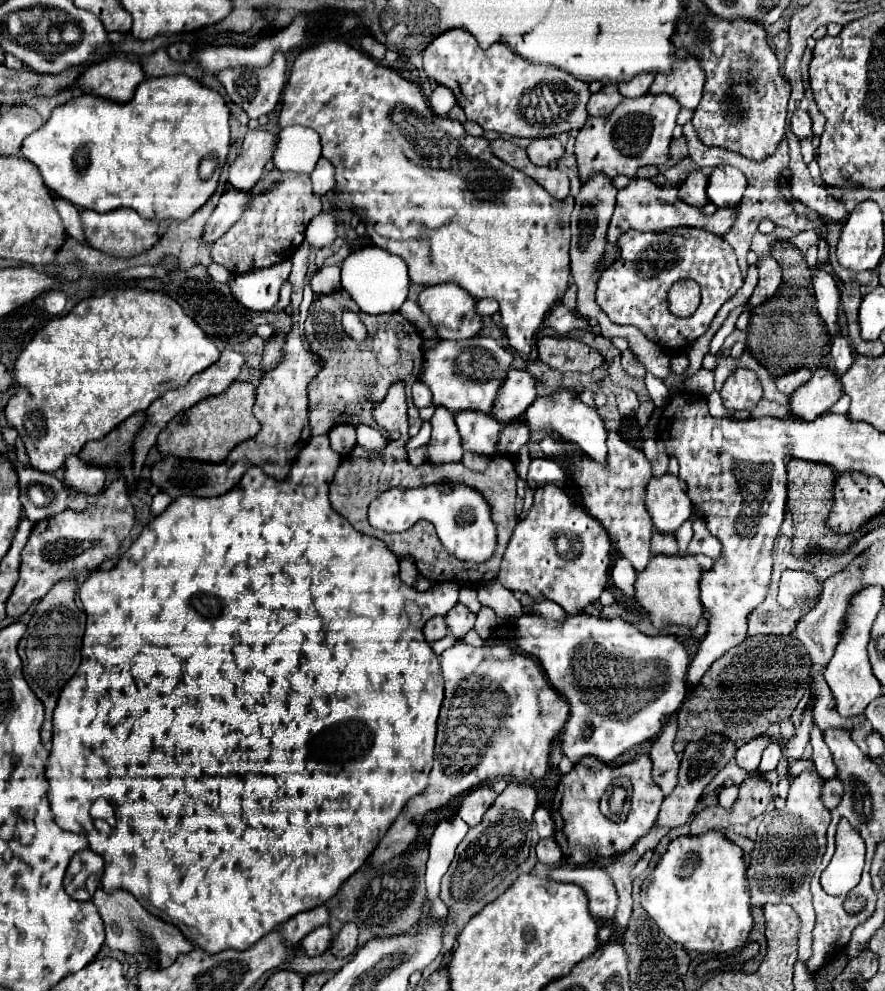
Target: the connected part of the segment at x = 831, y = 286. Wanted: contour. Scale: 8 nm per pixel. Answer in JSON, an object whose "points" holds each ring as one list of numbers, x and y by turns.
{"points":[[817,270,813,278,813,288,815,288,815,300,817,300,817,310,821,312,821,320,825,322,825,328,829,328,829,338,837,334,837,318,839,318,839,290,833,280,823,270]]}

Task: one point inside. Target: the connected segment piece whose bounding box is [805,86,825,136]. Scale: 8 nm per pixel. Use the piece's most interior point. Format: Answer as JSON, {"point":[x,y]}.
{"point":[818,119]}

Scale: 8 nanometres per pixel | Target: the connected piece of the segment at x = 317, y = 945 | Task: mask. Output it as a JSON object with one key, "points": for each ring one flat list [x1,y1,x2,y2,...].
{"points":[[319,926,317,930,309,932,303,940,301,940,301,950,307,954,307,956,321,956,327,948,329,948,329,942,331,942,331,930,329,926]]}

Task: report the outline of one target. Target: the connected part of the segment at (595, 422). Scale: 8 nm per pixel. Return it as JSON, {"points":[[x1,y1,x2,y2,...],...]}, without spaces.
{"points":[[561,388,559,392,555,392,551,398,537,398,523,416,519,416,519,422,527,424,531,432,537,430,547,430,547,432,557,432,561,438,575,442,577,446,581,446,581,450,593,458,595,462,605,464,607,462,607,430,605,430,605,422,601,420,601,416,597,414,595,408,585,406,579,396,573,394,573,390]]}

